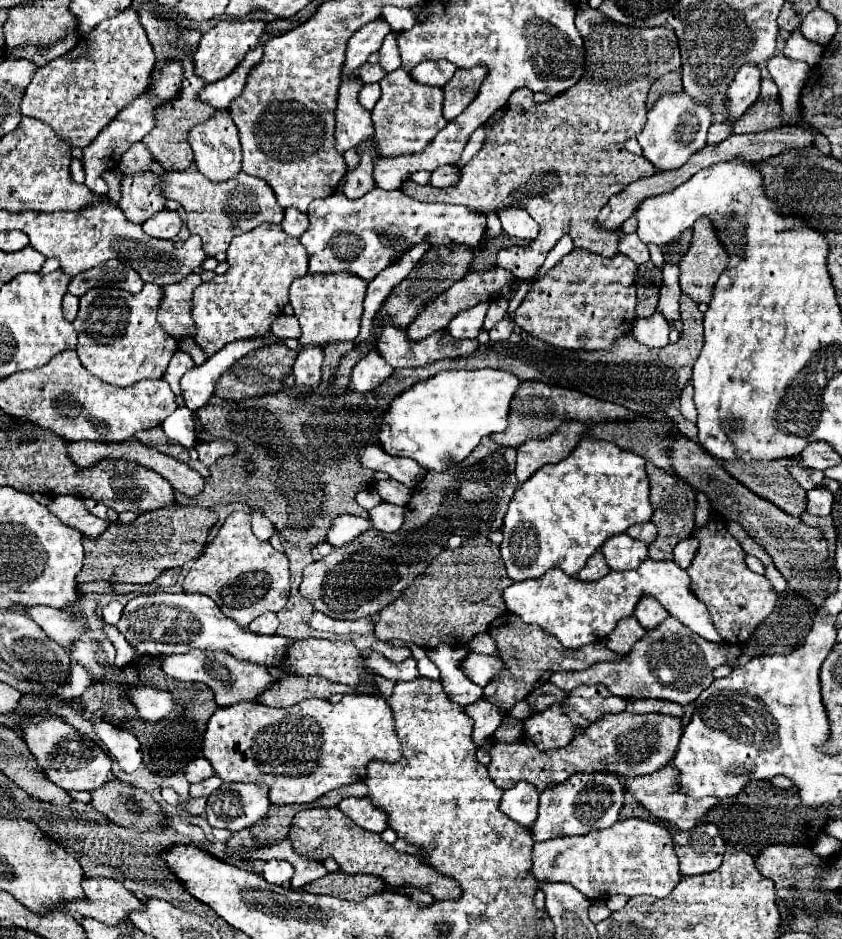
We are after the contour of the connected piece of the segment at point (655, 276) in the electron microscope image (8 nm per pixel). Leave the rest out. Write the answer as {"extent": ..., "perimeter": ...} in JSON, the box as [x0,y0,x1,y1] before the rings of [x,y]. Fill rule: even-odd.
{"extent":[636,262,662,318],"perimeter":[[[646,262],[636,270],[636,290],[638,290],[638,304],[636,304],[636,318],[648,318],[656,312],[658,304],[658,290],[662,282],[662,268]]]}

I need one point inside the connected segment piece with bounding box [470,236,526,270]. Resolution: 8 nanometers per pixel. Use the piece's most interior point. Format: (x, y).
(485, 259)

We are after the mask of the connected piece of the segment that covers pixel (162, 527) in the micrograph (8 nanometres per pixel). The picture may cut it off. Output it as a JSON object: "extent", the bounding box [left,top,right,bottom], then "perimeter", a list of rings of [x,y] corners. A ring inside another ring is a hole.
{"extent":[76,506,218,584],"perimeter":[[[164,506],[140,514],[134,522],[120,524],[114,522],[102,532],[102,536],[84,536],[84,566],[76,576],[76,582],[128,582],[128,584],[148,584],[156,580],[164,570],[184,566],[196,560],[206,546],[210,528],[218,522],[218,514],[212,508],[202,506]]]}

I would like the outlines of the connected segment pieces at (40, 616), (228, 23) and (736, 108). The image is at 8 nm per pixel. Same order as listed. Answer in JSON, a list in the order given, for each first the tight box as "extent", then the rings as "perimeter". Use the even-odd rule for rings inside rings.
[{"extent":[16,606,84,650],"perimeter":[[[16,606],[18,610],[24,610],[24,612],[28,612],[30,614],[30,618],[54,640],[54,642],[58,642],[62,648],[66,648],[66,650],[70,650],[72,648],[72,642],[84,632],[84,628],[80,626],[80,624],[76,624],[74,620],[78,618],[78,614],[74,614],[74,612],[64,612],[64,610],[58,610],[58,608],[48,608],[48,606],[34,606],[34,608],[20,608],[20,606]]]},{"extent":[194,20,266,82],"perimeter":[[[220,20],[216,24],[216,28],[208,30],[198,44],[198,50],[194,54],[194,72],[196,76],[200,76],[206,82],[216,82],[226,78],[236,66],[238,62],[246,56],[246,52],[250,52],[252,48],[258,46],[260,36],[264,34],[266,24],[264,22],[256,22],[256,20]]]},{"extent":[726,64,760,122],"perimeter":[[[742,64],[742,68],[736,72],[726,92],[728,98],[726,120],[736,122],[746,112],[746,108],[758,100],[758,94],[760,94],[760,68],[756,64]]]}]

